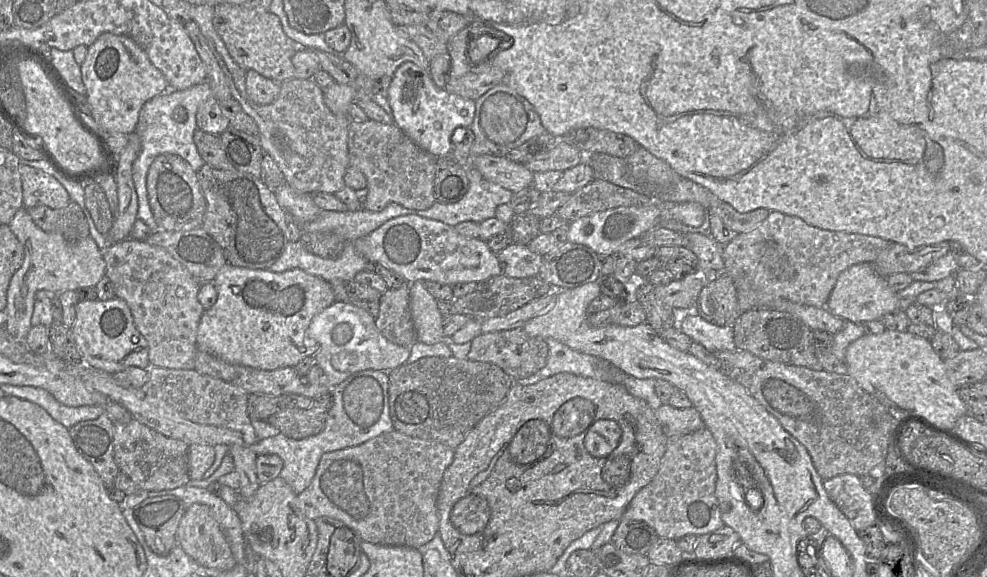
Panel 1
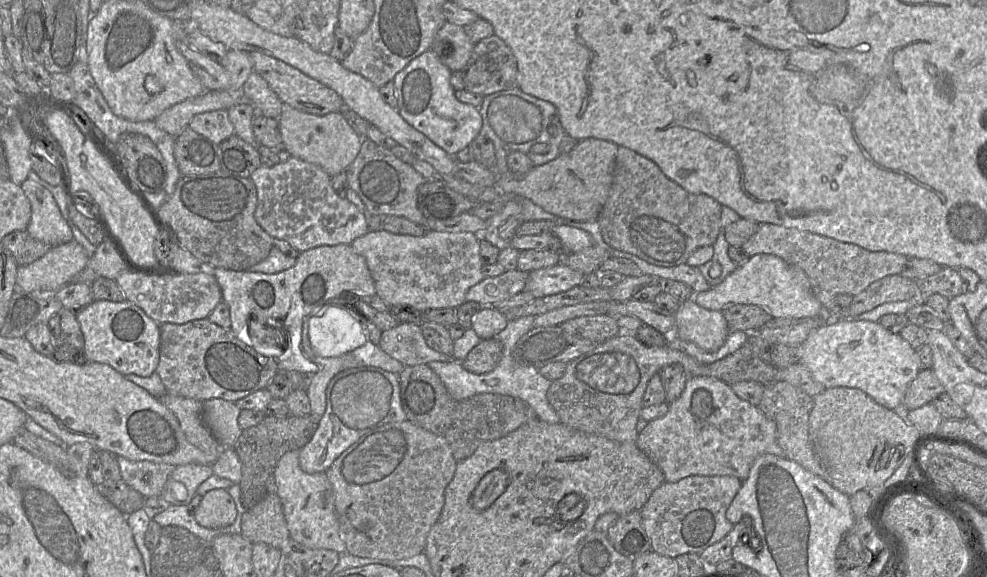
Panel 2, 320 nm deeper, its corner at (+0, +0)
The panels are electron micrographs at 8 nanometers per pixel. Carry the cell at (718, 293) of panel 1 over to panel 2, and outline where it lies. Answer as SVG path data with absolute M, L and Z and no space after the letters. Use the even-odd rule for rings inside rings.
M732 304L722 309L730 331L756 332L773 317L753 304Z

